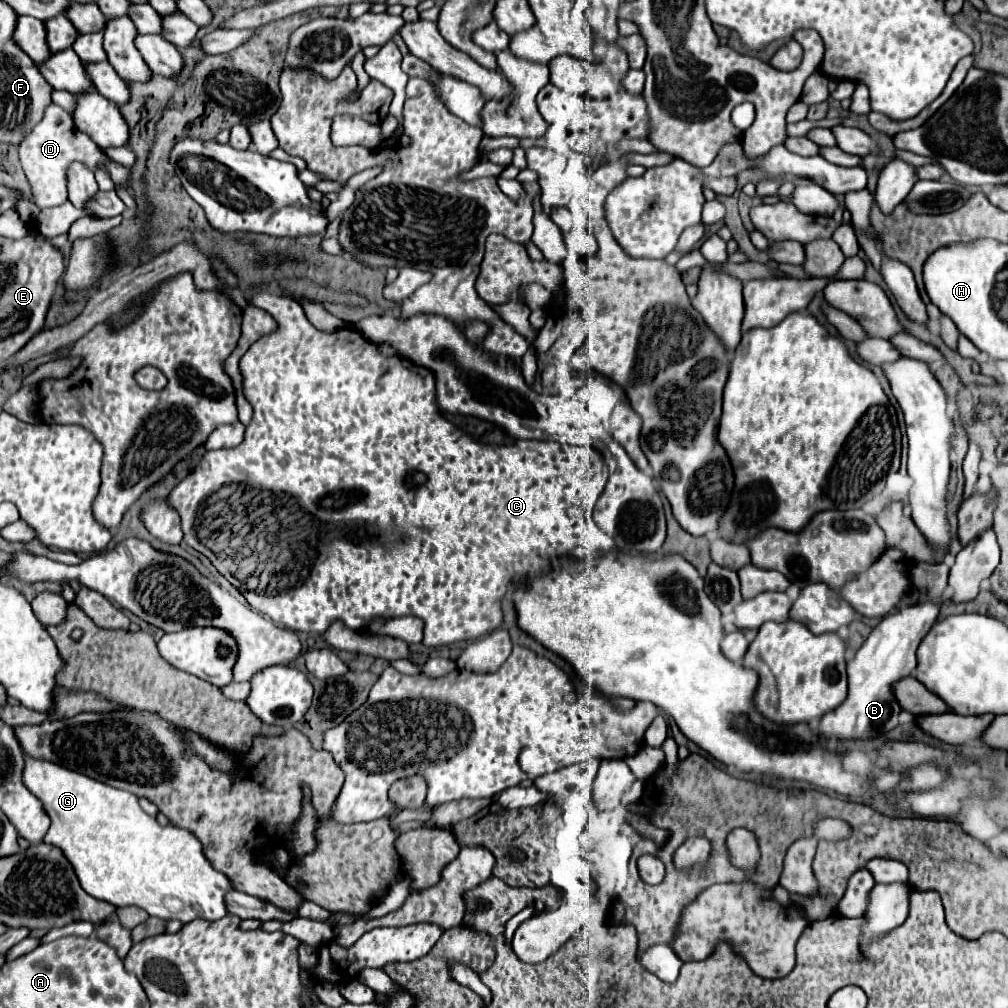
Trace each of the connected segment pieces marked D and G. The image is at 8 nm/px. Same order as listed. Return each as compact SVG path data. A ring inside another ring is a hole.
M50 105L46 109L44 119L32 129L32 133L20 143L20 163L28 177L28 183L32 187L32 203L40 209L62 205L66 201L66 181L68 181L68 167L72 163L84 163L88 169L96 171L98 167L104 167L114 183L114 189L130 189L132 183L132 171L110 157L104 157L104 151L86 135L80 133L72 121L72 117L58 105Z
M26 757L24 785L32 793L36 793L52 819L44 843L52 843L62 849L66 859L72 863L80 885L92 897L108 901L116 907L136 905L142 907L148 915L160 919L178 919L182 923L194 919L214 921L226 915L224 895L232 891L232 883L228 881L228 877L212 867L202 851L202 843L190 831L174 825L160 825L138 805L136 795L110 787L96 779L88 779L86 775L64 769L56 763L36 761L34 757Z

